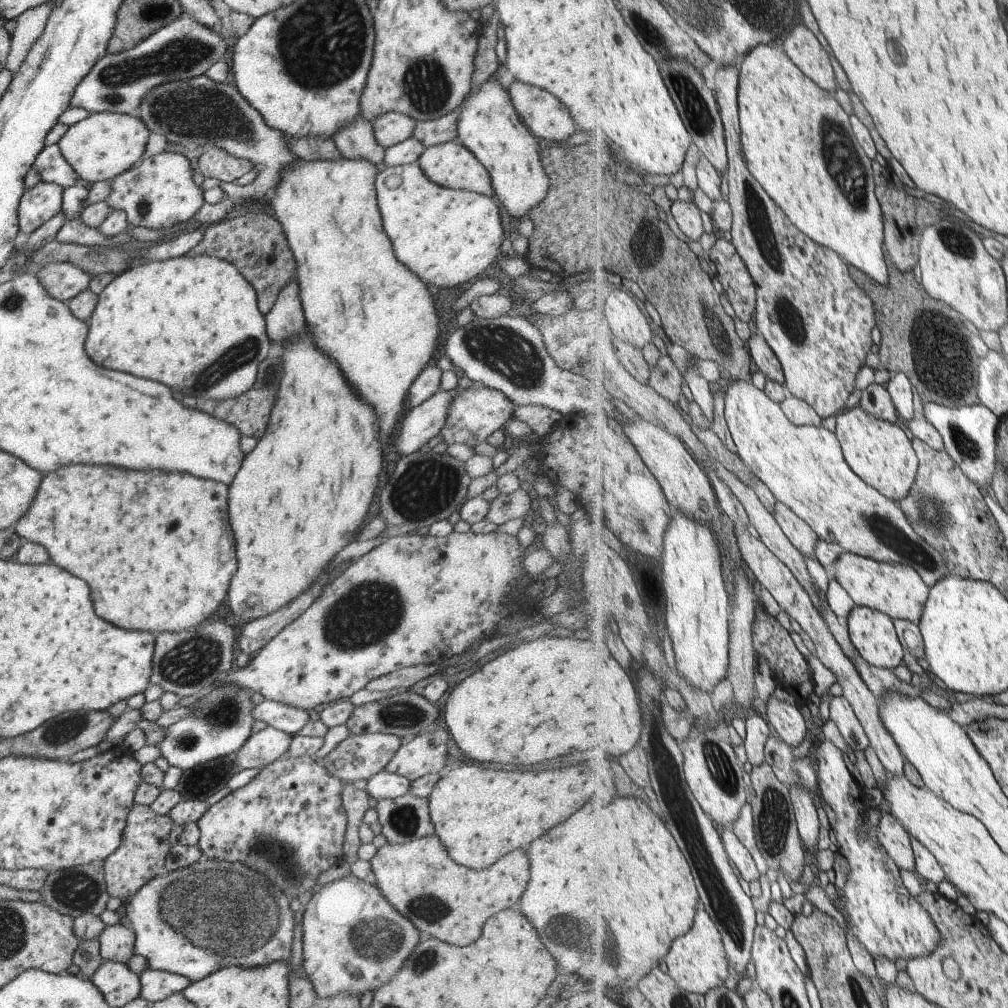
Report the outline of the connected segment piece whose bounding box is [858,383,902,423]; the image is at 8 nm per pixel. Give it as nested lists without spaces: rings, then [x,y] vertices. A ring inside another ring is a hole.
[[[873,383],[862,390],[858,407],[882,420],[902,423],[901,417],[897,414],[897,408],[893,404],[891,394],[883,384]]]

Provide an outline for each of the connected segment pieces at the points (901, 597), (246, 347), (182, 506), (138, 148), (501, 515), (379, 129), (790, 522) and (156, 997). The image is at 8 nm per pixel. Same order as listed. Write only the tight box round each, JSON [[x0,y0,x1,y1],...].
[[831,551,931,624],[85,255,269,398],[10,466,237,632],[55,113,150,183],[485,484,532,525],[371,113,416,149],[773,500,821,559],[139,970,191,1002]]

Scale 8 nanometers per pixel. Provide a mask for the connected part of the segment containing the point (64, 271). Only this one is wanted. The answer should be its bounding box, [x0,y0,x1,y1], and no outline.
[34,262,92,304]

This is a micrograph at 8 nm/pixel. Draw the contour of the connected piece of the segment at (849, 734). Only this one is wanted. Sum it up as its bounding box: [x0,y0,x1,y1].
[830,695,870,751]

